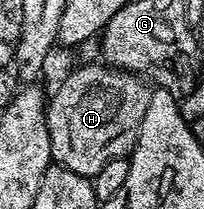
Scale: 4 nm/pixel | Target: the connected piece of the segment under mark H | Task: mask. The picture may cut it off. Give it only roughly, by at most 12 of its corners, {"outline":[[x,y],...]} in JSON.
{"outline":[[76,67],[47,106],[51,159],[93,178],[134,149],[142,75]]}

